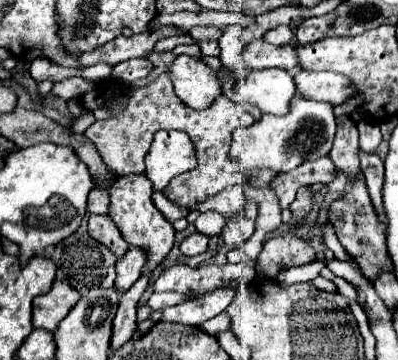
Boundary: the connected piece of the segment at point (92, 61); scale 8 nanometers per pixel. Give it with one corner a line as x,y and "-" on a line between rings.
163,29
163,31
149,31
149,33
139,33
133,37
125,37
119,35
113,41
105,43
103,47
99,47
97,51
89,51
83,53
79,59
79,69
83,67
91,67
97,63
107,63
107,65
117,65
121,61
127,61
131,57
143,57
145,53
149,53
153,49
153,45
167,35
175,35
175,33
183,33
177,29

